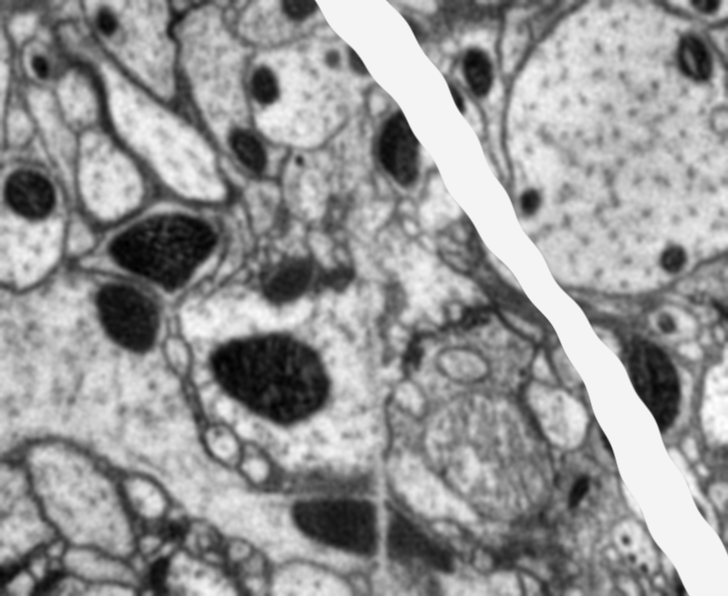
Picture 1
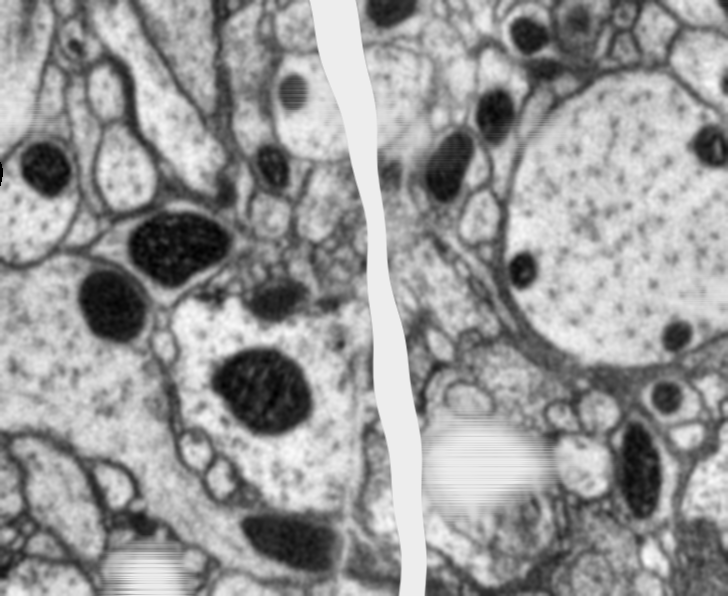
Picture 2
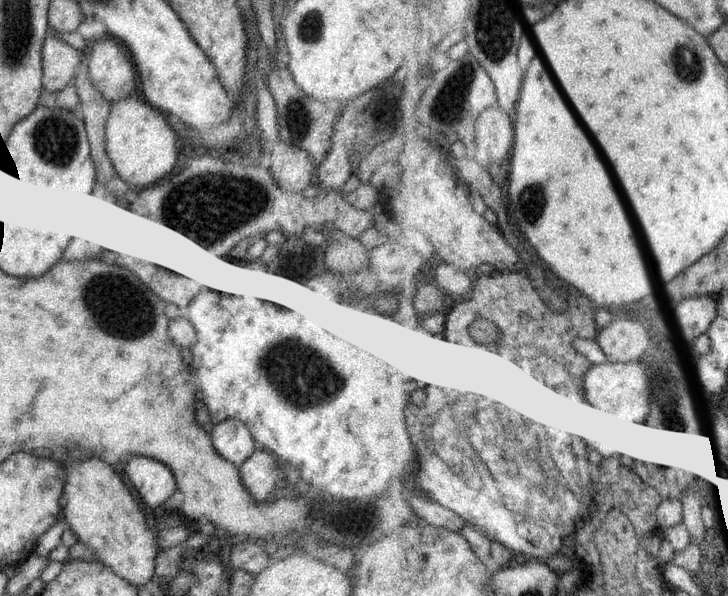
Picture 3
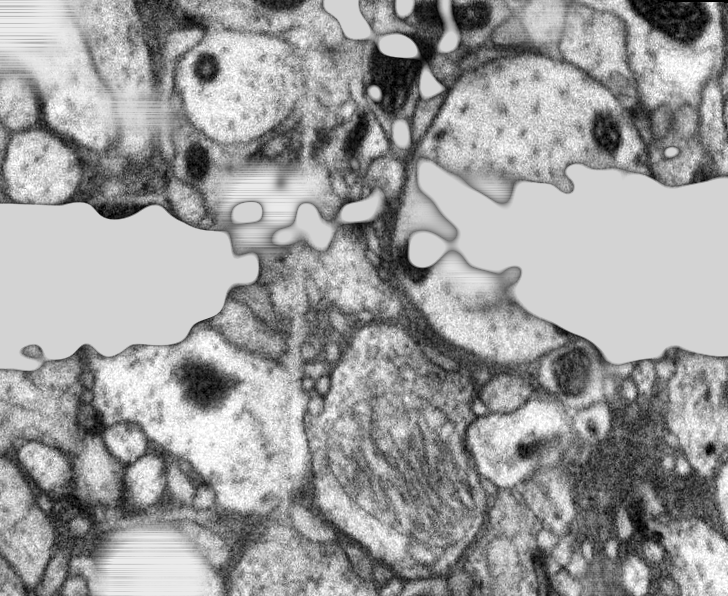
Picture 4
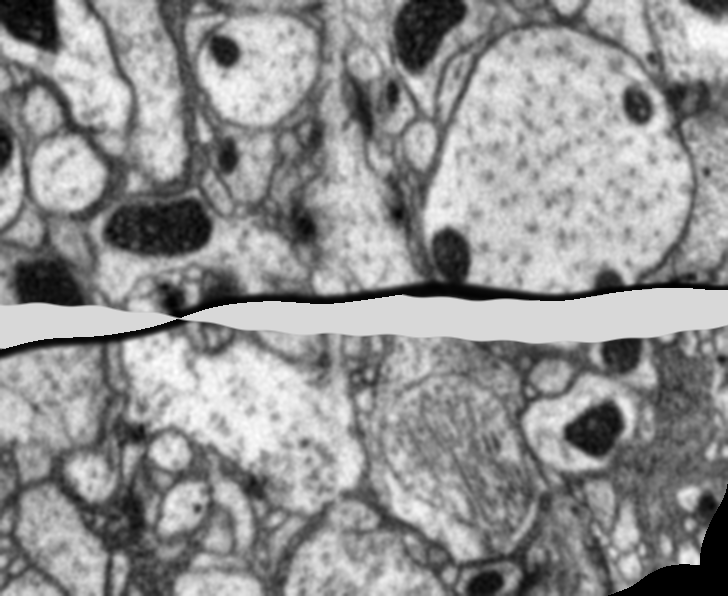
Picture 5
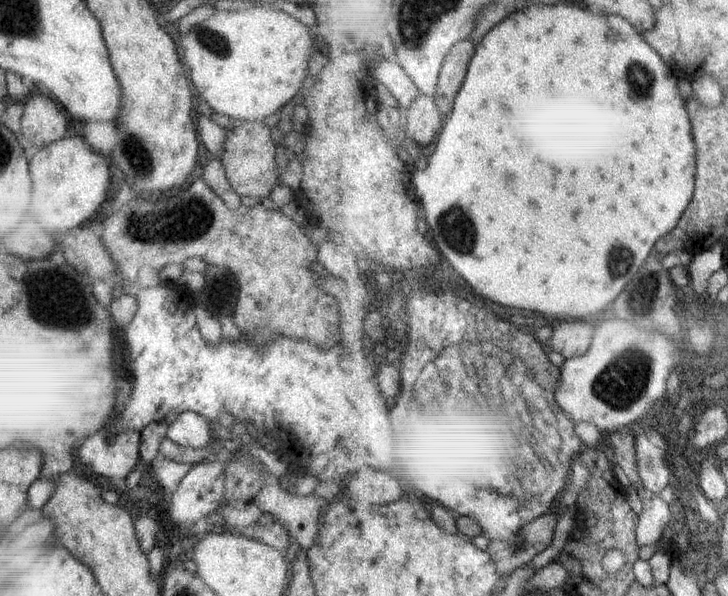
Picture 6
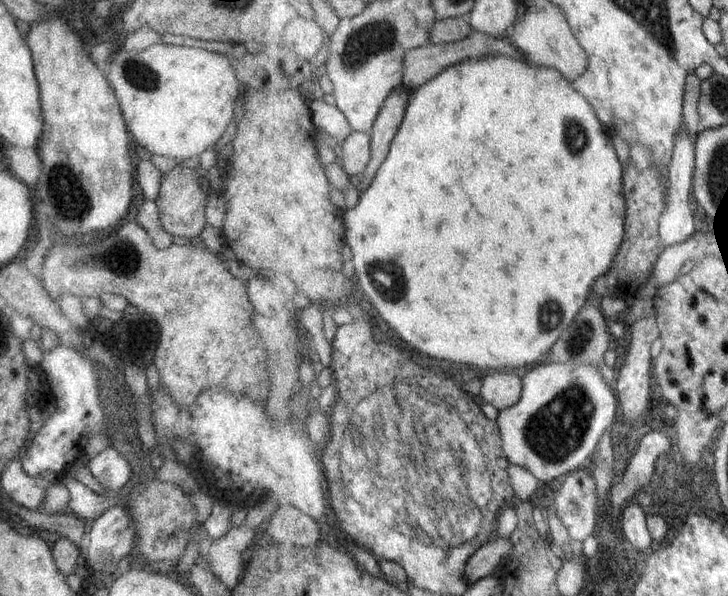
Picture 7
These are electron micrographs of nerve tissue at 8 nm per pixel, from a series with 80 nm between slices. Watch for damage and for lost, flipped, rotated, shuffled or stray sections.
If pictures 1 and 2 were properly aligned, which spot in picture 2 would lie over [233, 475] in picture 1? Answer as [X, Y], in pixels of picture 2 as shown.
[202, 479]

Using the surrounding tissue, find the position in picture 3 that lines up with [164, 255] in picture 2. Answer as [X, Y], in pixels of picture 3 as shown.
[189, 221]

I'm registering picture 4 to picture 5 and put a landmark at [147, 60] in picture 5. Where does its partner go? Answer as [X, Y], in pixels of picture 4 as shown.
[121, 65]

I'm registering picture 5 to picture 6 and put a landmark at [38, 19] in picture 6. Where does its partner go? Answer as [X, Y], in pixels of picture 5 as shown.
[42, 17]

